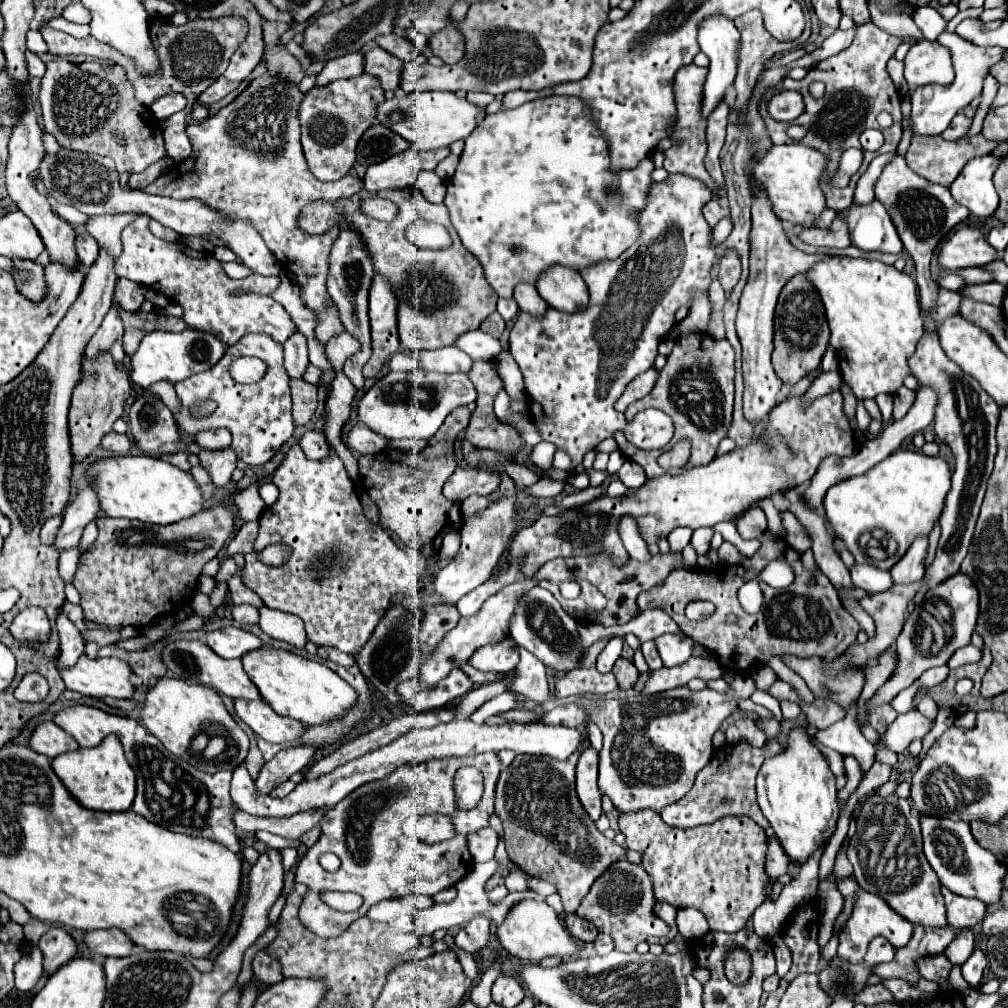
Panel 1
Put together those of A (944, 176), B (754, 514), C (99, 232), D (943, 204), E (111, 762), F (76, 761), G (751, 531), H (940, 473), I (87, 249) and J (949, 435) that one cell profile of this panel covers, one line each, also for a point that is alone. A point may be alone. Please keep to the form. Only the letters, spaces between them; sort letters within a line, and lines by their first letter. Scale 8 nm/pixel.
A
B G
C
D
E F
H
I
J

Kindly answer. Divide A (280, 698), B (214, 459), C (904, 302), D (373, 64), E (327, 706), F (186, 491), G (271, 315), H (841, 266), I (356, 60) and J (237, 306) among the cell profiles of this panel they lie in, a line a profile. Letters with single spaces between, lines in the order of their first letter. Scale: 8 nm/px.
A E
B
C H
D
F
G J
I

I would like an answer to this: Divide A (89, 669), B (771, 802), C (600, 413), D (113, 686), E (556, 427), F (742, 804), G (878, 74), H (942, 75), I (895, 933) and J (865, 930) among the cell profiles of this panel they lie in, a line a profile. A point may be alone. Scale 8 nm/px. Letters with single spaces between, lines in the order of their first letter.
A D
B
C E
F
G
H
I J

